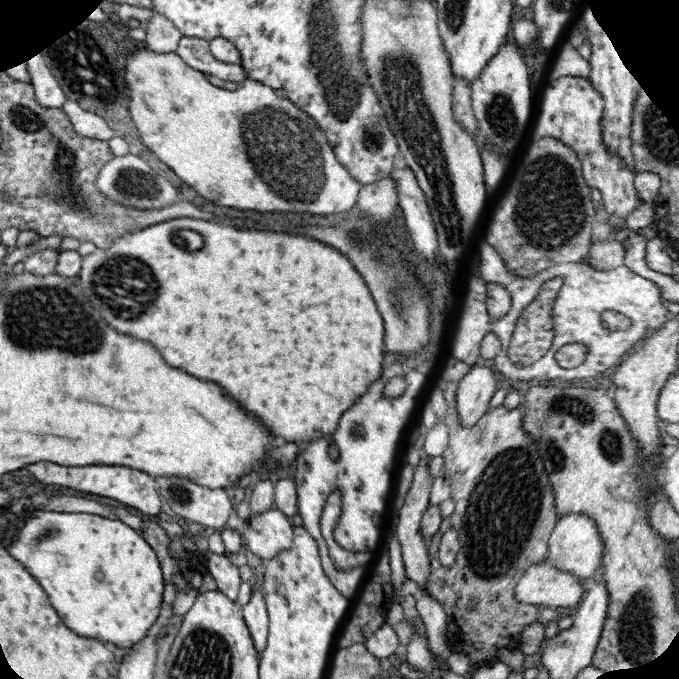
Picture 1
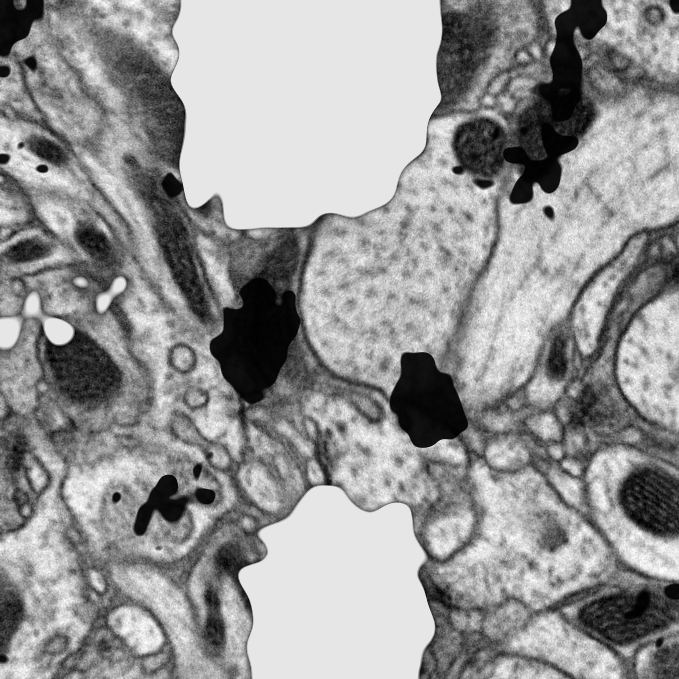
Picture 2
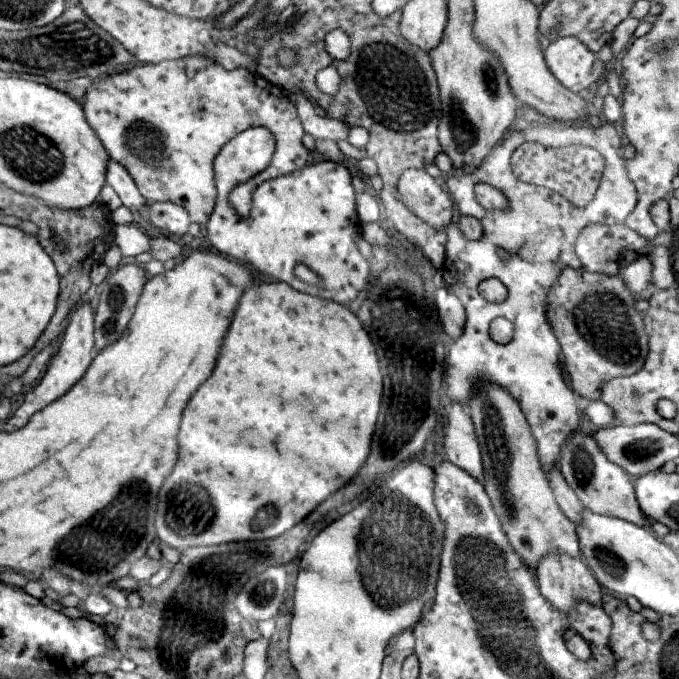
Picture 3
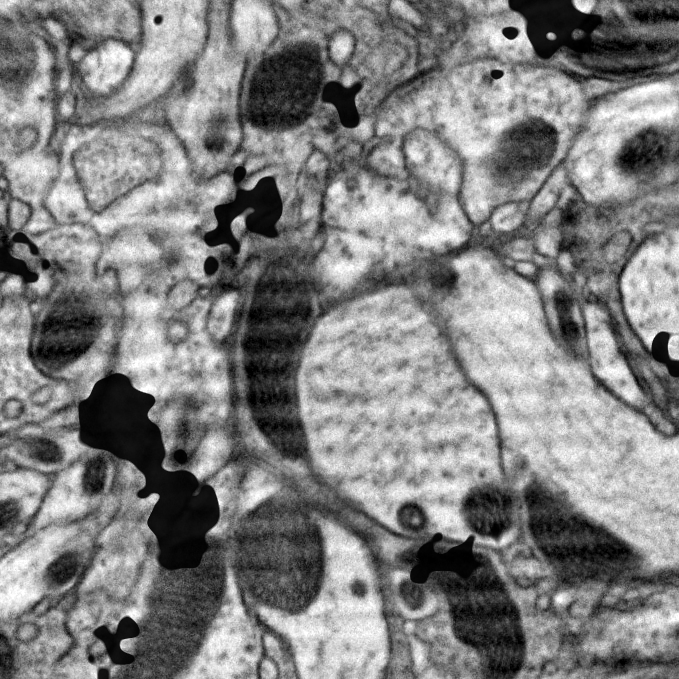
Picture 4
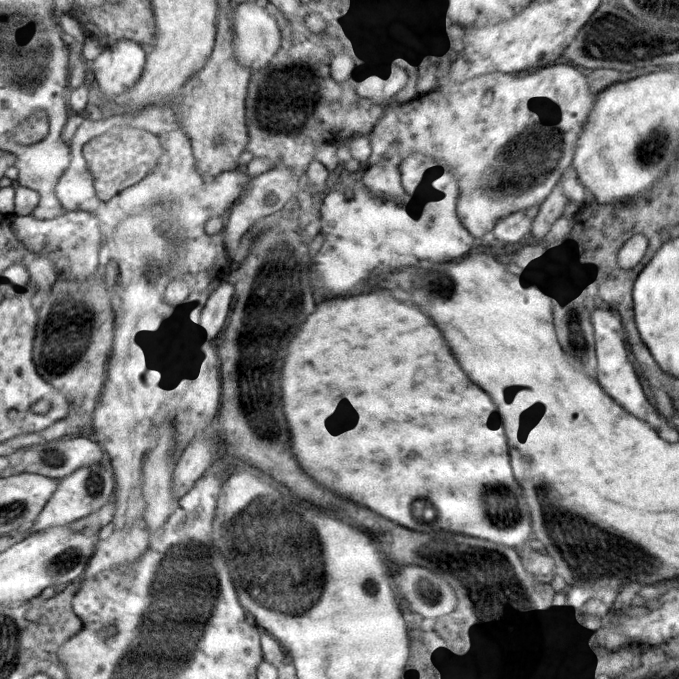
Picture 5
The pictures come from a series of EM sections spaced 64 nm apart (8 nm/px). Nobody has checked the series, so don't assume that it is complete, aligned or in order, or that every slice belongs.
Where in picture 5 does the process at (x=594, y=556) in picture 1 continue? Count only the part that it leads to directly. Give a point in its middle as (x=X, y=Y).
(x=254, y=36)

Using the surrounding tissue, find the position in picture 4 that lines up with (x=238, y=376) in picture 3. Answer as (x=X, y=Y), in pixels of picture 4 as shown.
(x=440, y=376)

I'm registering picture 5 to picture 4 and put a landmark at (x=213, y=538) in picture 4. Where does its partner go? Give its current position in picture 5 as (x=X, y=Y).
(x=206, y=536)

